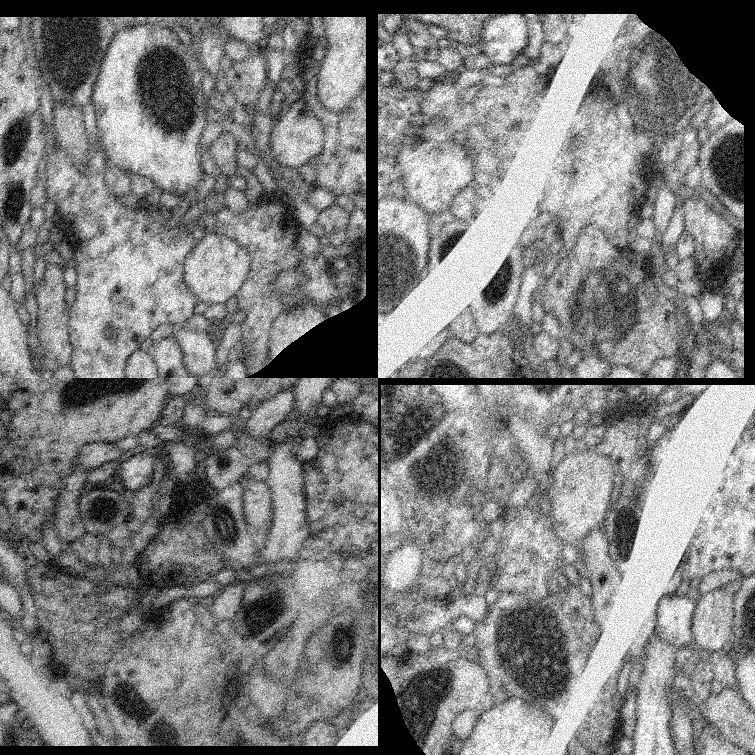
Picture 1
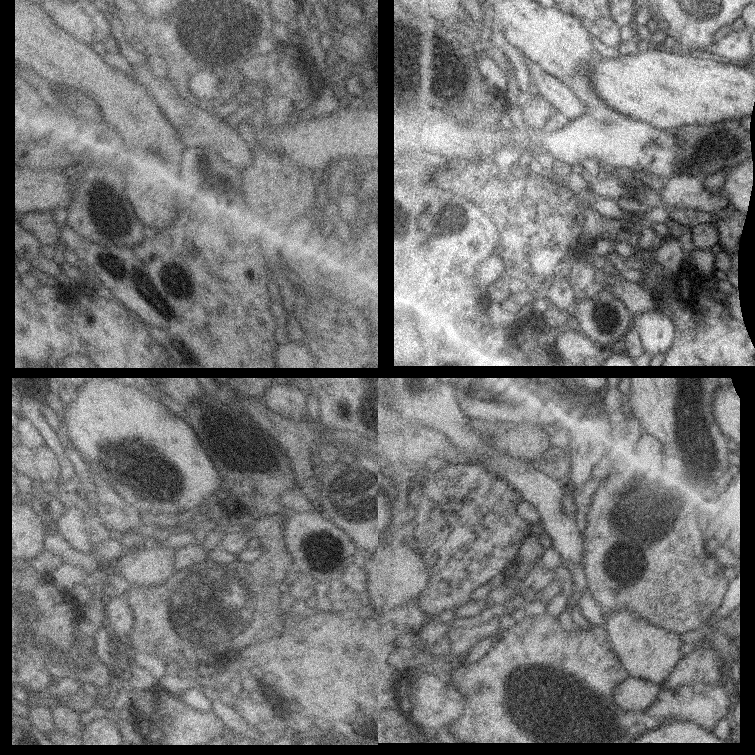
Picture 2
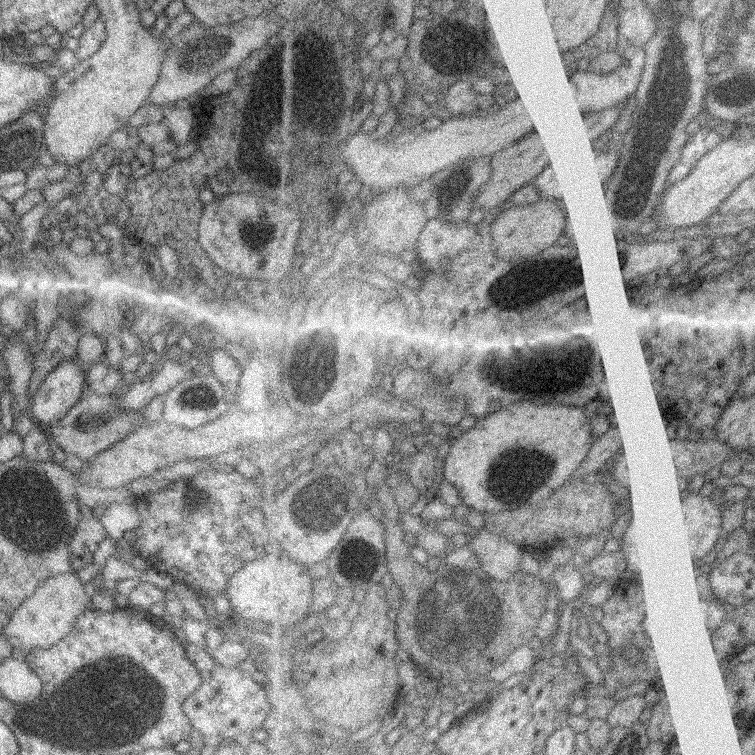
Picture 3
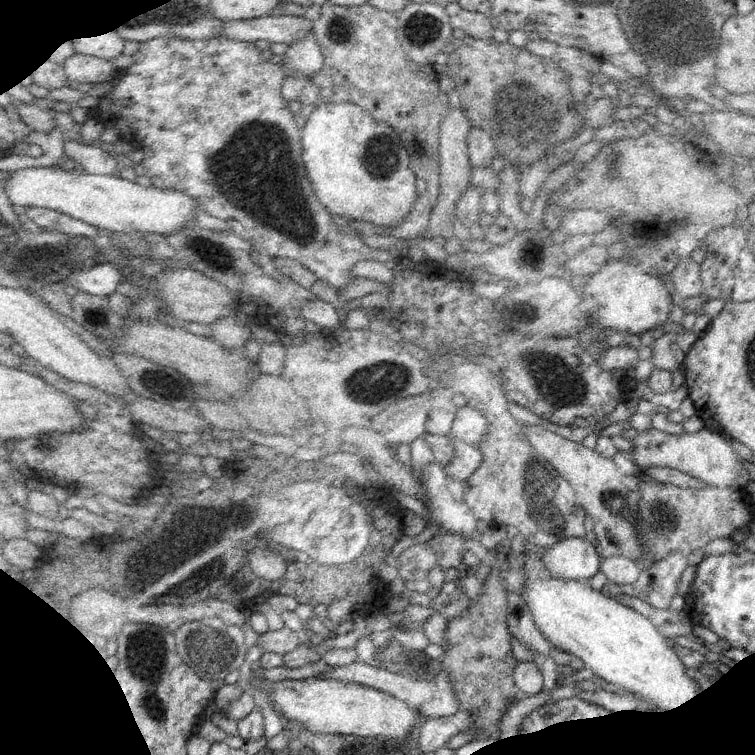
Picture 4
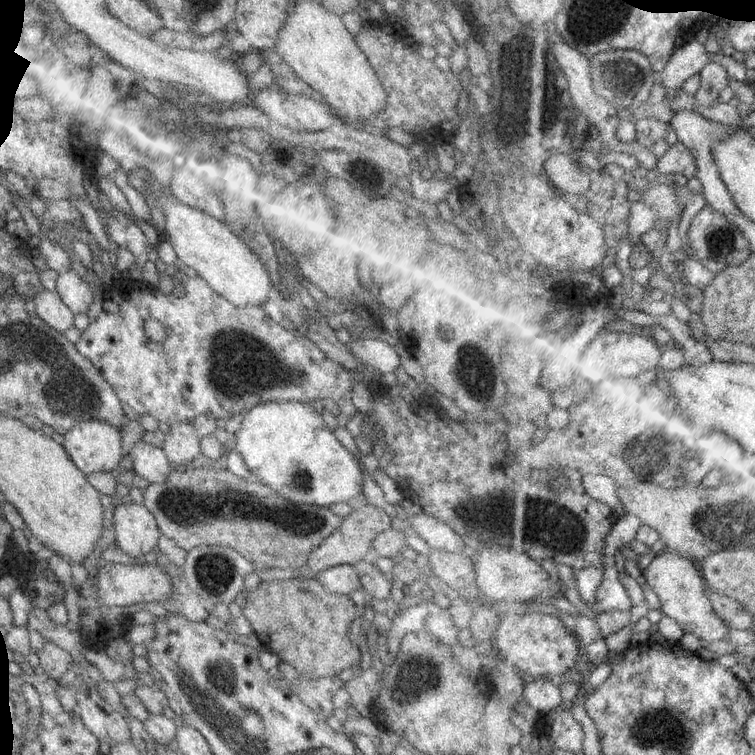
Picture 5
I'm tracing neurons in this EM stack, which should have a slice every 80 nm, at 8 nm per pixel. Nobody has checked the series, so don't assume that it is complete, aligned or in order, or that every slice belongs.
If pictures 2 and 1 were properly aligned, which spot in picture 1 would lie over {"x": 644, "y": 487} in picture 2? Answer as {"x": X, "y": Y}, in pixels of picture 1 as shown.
{"x": 224, "y": 381}

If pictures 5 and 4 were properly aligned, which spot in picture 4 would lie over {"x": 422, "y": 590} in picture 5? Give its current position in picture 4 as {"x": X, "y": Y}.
{"x": 533, "y": 231}

